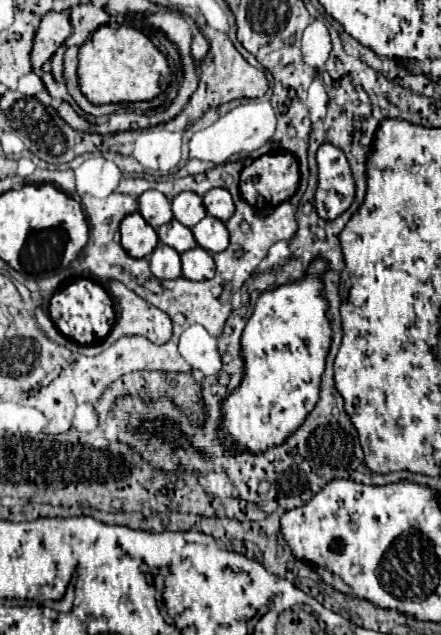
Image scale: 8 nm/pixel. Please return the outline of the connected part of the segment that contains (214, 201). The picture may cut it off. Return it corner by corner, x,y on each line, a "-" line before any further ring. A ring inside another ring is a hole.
212,188
210,192
206,192
204,208
206,208
206,214
210,214
222,222
226,222
234,214
232,196
224,188

